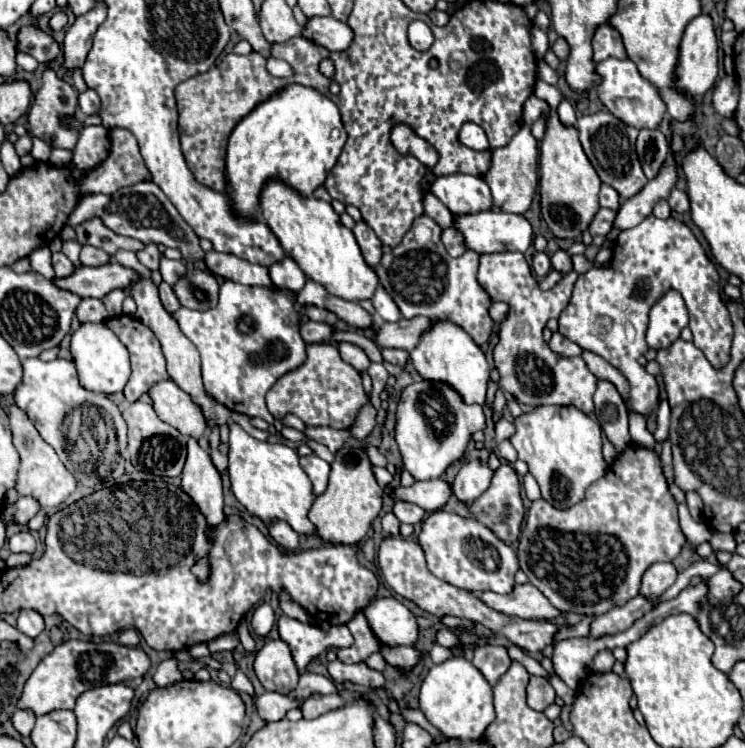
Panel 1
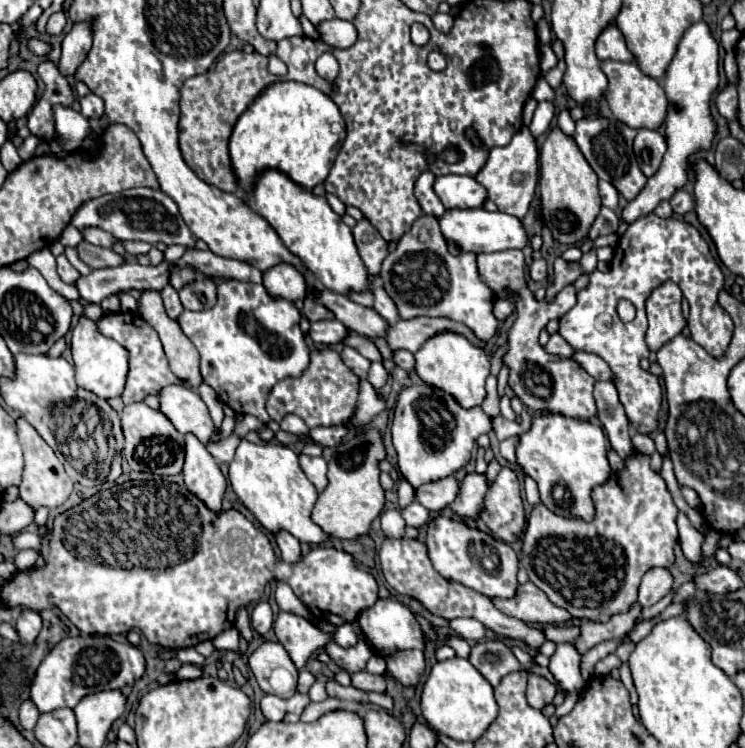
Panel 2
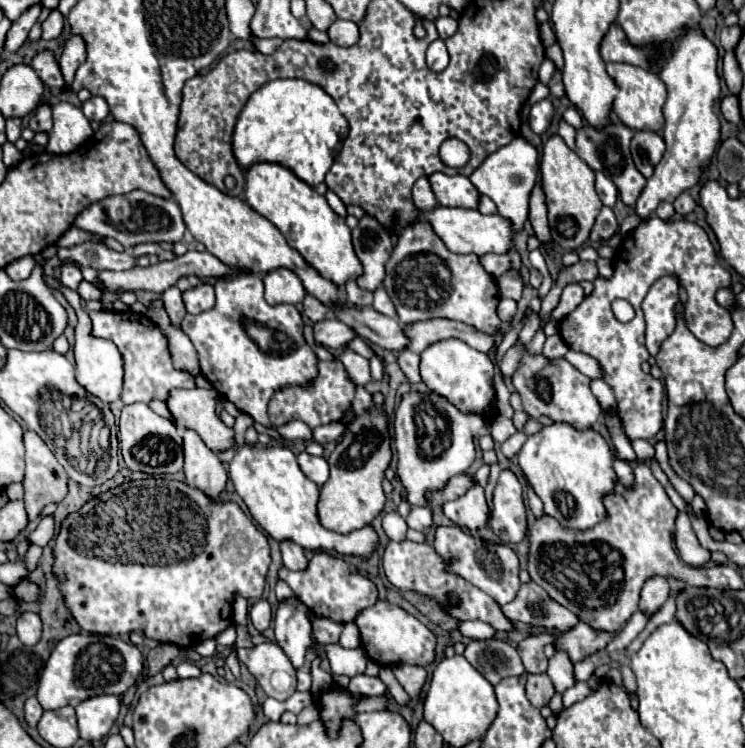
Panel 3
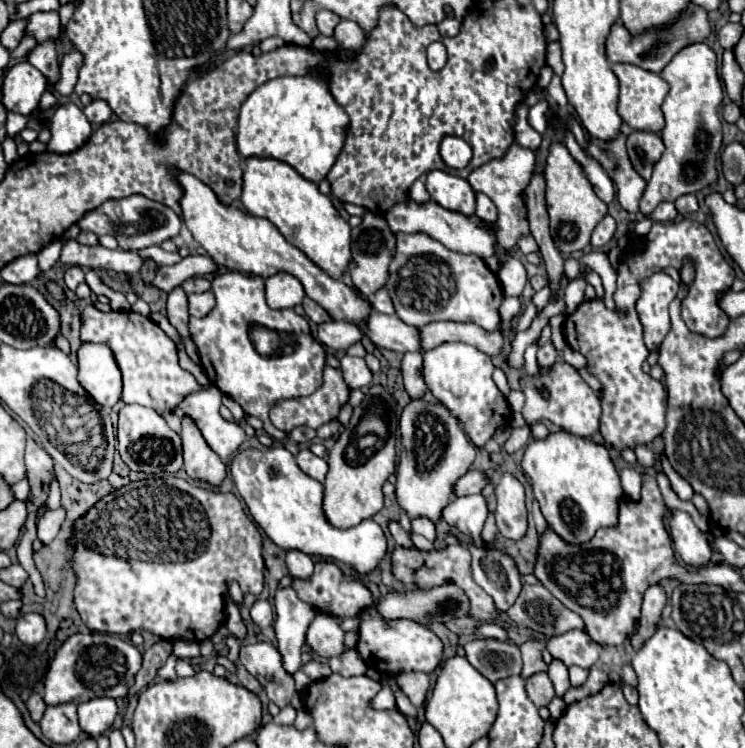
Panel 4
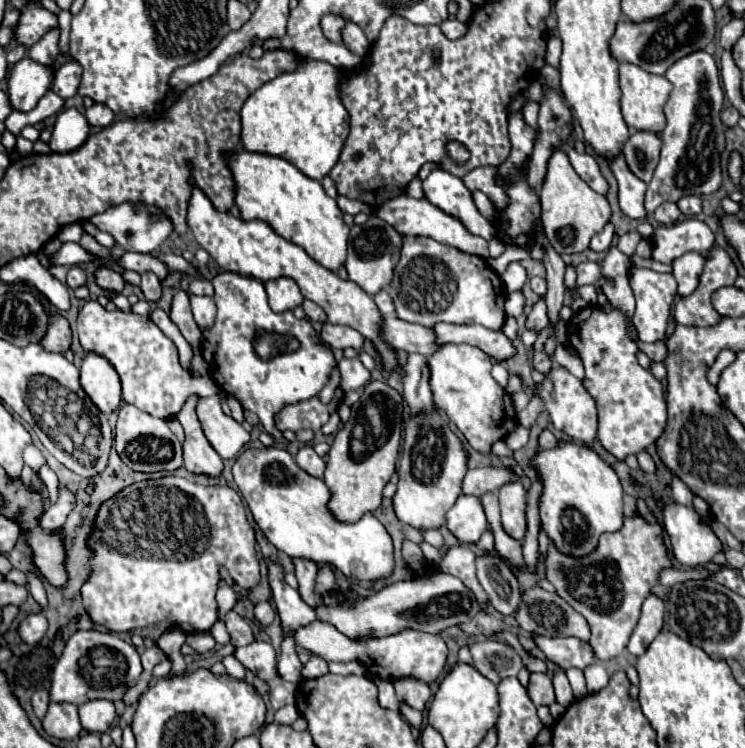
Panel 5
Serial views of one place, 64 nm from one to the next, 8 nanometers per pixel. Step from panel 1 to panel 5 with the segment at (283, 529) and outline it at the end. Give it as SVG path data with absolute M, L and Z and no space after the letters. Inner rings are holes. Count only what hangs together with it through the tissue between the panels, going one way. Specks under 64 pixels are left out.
M294 560L294 566L296 566L296 578L298 578L298 592L300 592L302 600L308 606L318 608L322 604L322 596L316 594L316 590L314 590L318 566L310 560Z

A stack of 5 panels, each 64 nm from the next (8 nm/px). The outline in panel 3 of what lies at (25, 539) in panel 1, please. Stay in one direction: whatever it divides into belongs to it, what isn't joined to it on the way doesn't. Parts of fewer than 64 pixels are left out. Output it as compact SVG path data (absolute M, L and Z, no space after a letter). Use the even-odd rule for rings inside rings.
M44 516L38 528L30 534L30 542L38 546L46 546L54 538L54 516Z

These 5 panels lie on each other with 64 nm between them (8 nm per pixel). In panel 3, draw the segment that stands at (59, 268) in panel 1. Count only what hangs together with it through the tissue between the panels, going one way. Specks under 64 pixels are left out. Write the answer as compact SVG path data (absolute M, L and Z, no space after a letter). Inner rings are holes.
M62 264L62 284L70 290L76 290L78 284L82 282L82 272L76 264Z

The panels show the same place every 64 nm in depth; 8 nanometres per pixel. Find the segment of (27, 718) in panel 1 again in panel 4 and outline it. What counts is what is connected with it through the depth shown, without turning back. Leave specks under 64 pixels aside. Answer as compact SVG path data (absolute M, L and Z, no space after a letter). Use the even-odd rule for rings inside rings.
M32 694L32 696L30 696L30 700L28 700L28 710L30 710L34 722L38 722L38 720L42 718L42 714L44 714L44 710L46 710L46 704L44 704L44 700L42 700L40 694Z

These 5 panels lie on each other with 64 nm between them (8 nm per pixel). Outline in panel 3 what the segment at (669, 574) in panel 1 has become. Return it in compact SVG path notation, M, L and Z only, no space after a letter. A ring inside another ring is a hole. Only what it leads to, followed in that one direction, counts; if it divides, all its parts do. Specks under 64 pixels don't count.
M662 576L650 578L642 588L640 610L644 614L648 614L648 618L652 618L662 608L662 604L668 600L668 592L670 592L670 588L668 588L666 578L662 578Z

